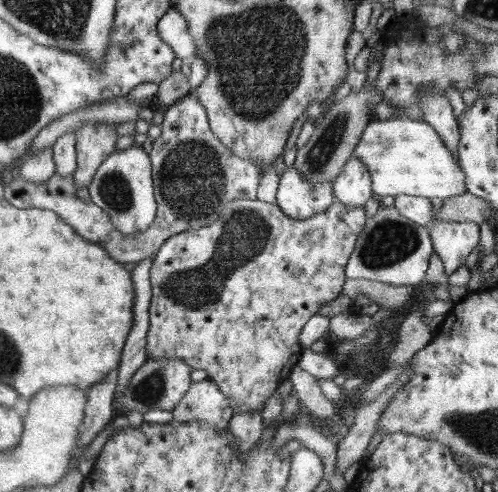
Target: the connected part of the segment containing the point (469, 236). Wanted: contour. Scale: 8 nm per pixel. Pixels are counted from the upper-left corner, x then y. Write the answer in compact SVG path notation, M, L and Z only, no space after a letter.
M433 222L429 230L433 252L441 258L445 274L453 274L461 266L469 266L477 242L479 242L479 228L471 222Z

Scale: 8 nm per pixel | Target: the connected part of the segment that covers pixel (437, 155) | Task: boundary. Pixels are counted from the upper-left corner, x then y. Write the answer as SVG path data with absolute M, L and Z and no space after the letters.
M373 118L361 132L357 146L353 148L353 158L369 170L371 192L385 198L413 196L413 198L439 198L447 200L451 196L463 196L465 176L459 170L459 162L451 158L451 152L443 146L439 134L427 122L413 122L407 118Z

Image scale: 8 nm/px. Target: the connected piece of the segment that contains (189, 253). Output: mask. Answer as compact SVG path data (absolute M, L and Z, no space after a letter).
M231 200L223 206L221 216L217 222L211 222L207 226L201 226L199 230L185 230L181 234L171 236L165 240L155 258L153 266L149 270L149 284L151 284L151 302L149 302L149 332L147 332L147 358L183 358L183 362L191 370L205 370L207 378L219 386L219 390L227 396L229 406L235 414L245 414L253 410L261 410L267 402L267 398L279 388L283 380L289 378L291 368L299 362L299 356L303 352L299 344L299 332L307 324L307 320L315 314L319 314L319 308L341 296L341 286L345 282L345 266L351 258L351 252L355 248L357 236L363 230L365 224L365 208L363 206L343 206L339 202L333 202L325 212L315 214L307 220L291 220L287 218L277 204L267 204L259 200Z

